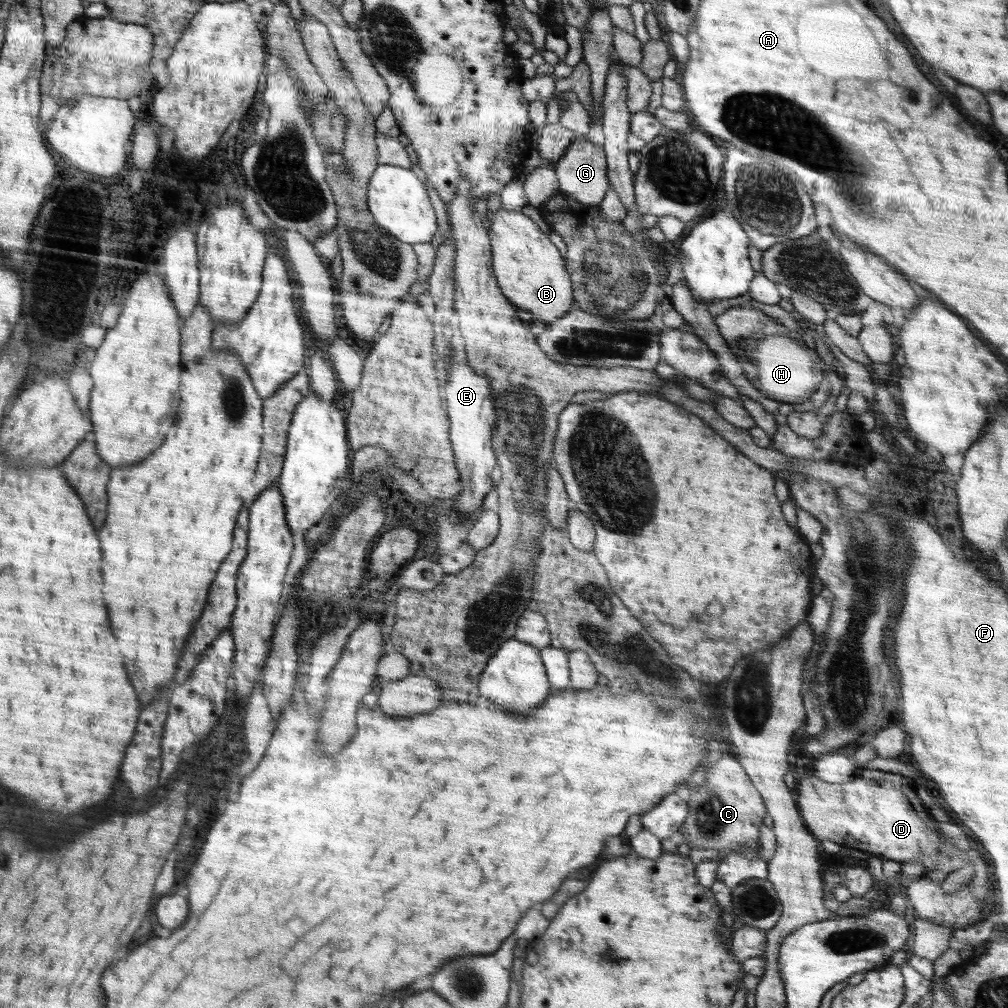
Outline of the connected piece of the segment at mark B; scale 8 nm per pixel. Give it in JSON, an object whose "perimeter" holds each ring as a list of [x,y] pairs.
{"perimeter":[[[500,208],[495,214],[486,212],[491,222],[488,238],[492,251],[492,268],[497,284],[502,294],[517,308],[529,310],[535,320],[542,320],[551,324],[562,318],[572,306],[573,288],[570,276],[565,268],[565,259],[560,250],[552,244],[548,236],[528,216],[520,211],[506,211]]]}

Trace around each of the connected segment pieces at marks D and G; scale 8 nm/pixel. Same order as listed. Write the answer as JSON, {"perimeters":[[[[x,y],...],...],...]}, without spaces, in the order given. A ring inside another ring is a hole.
{"perimeters":[[[[861,768],[852,779],[842,784],[824,782],[810,774],[798,778],[795,801],[806,828],[819,842],[831,840],[843,848],[855,848],[871,855],[877,855],[882,859],[896,860],[901,863],[912,863],[920,858],[924,864],[923,876],[932,879],[939,885],[954,870],[960,870],[966,864],[972,864],[975,873],[968,886],[971,888],[971,893],[983,904],[983,908],[989,908],[994,899],[995,883],[993,877],[988,873],[988,864],[980,858],[980,854],[976,850],[961,851],[947,841],[946,843],[943,840],[940,841],[939,830],[936,830],[936,824],[930,820],[926,808],[922,806],[923,803],[916,796],[916,788],[908,782],[908,790],[906,790],[906,782],[908,782],[908,778],[904,775],[879,769]]],[[[578,135],[573,138],[572,144],[566,152],[554,163],[555,175],[559,182],[559,190],[576,198],[578,203],[588,206],[599,206],[604,195],[611,188],[608,180],[606,157],[603,148],[595,146],[587,135]]]]}

